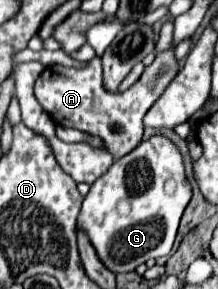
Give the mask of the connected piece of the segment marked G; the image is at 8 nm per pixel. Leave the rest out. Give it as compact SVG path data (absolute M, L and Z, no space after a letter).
M151 136L127 156L115 160L113 166L91 184L77 218L77 226L89 234L99 258L103 264L107 264L107 268L111 268L111 272L133 272L139 264L145 264L151 258L167 256L171 252L179 220L191 196L193 186L185 176L185 164L179 148L165 136Z

